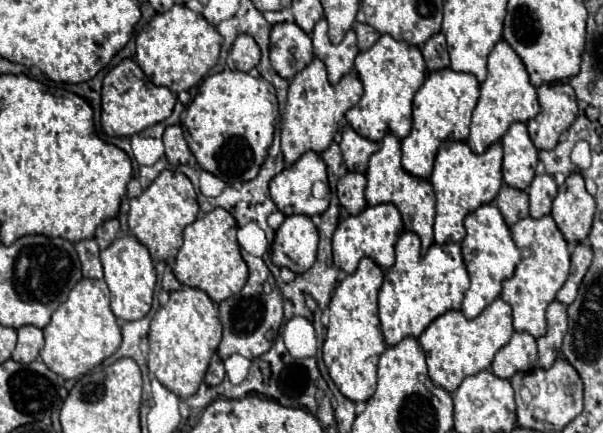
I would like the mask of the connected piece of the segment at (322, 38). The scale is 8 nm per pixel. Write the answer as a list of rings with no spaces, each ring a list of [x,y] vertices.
[[[319,20],[313,34],[313,52],[327,66],[327,76],[331,84],[337,84],[345,74],[353,70],[355,56],[359,54],[355,32],[347,32],[339,46],[333,46],[327,38],[327,20]]]

